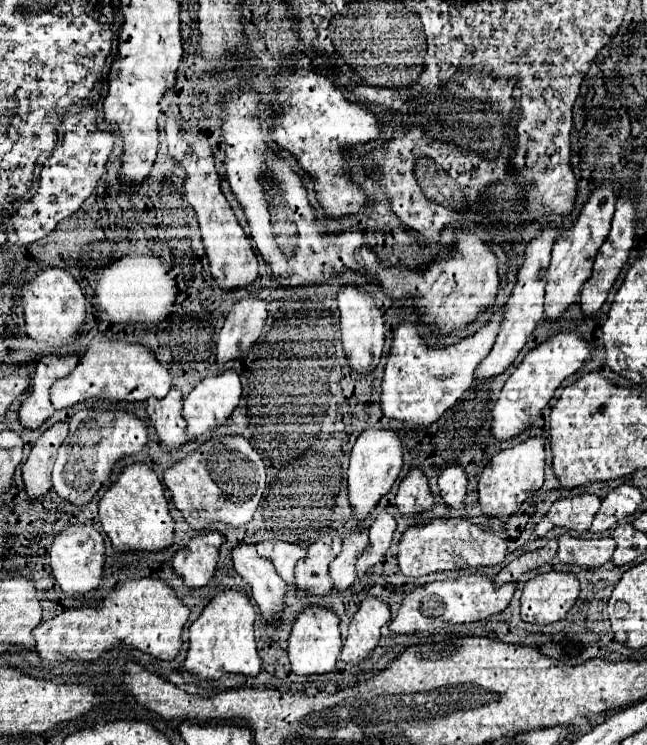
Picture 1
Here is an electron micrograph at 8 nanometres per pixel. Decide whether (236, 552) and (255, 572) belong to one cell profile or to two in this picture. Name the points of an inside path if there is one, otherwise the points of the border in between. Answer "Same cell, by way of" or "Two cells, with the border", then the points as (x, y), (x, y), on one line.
Same cell, by way of (251, 561)

